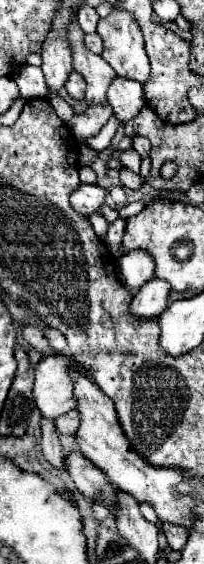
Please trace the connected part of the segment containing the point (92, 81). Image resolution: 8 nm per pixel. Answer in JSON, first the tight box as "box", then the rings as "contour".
{"box":[70,22,116,104],"contour":[[[74,22],[74,28],[70,30],[70,44],[72,44],[72,52],[74,52],[74,70],[80,72],[88,84],[86,88],[86,104],[104,104],[106,102],[106,90],[112,82],[112,78],[116,76],[116,72],[110,68],[110,64],[90,52],[84,42],[82,42],[84,32],[78,28],[78,24]]]}

